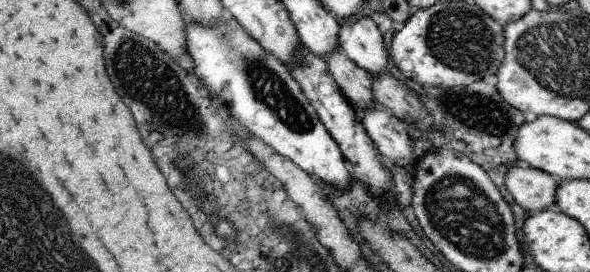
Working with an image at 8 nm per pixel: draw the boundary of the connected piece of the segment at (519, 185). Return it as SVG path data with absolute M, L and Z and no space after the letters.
M526 165L515 166L507 172L507 178L505 178L505 186L507 192L511 195L511 198L515 202L528 210L530 213L539 214L544 210L549 210L549 208L556 208L557 202L555 202L555 192L559 188L560 179L558 177L553 177L543 170L539 170Z

